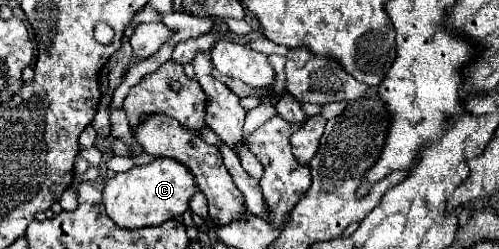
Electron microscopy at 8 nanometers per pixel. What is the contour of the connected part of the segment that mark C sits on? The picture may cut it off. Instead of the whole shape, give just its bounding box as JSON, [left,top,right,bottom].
[102,159,196,229]

